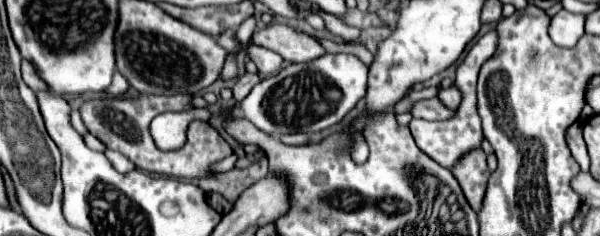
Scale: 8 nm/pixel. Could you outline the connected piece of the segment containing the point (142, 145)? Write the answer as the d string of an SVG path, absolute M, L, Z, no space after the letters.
M142 94L138 98L90 100L90 102L82 104L80 114L82 114L82 120L84 120L86 128L90 130L90 134L94 134L110 150L120 150L126 158L130 158L136 164L138 170L164 174L164 176L176 176L176 178L208 176L208 174L212 174L210 164L232 154L232 146L208 122L192 120L188 126L188 132L186 132L186 144L174 152L162 152L150 136L150 122L154 116L168 112L168 110L188 110L188 108L190 108L190 96L184 96L184 94L176 94L176 96Z

